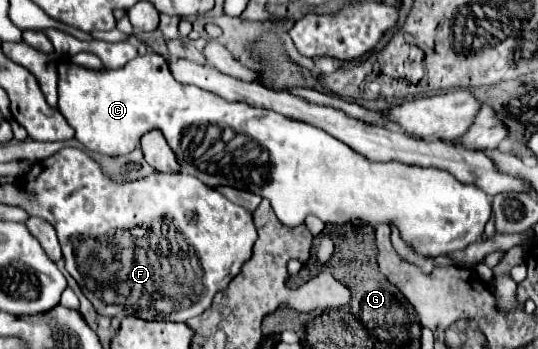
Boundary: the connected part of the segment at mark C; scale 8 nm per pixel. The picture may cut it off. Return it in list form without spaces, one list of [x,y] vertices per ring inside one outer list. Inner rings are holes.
[[[153,51],[143,57],[135,57],[121,69],[87,69],[59,61],[57,75],[57,109],[75,129],[75,139],[87,149],[109,157],[127,155],[139,147],[145,133],[159,129],[177,155],[181,171],[201,179],[209,187],[231,185],[269,199],[283,225],[301,225],[307,215],[317,215],[325,223],[349,223],[353,227],[383,223],[397,229],[401,239],[419,255],[439,257],[463,251],[471,243],[479,241],[487,221],[491,219],[491,201],[487,193],[473,183],[461,183],[451,173],[433,167],[425,169],[401,161],[371,161],[319,127],[287,119],[269,109],[255,109],[245,103],[225,101],[197,85],[183,85],[171,75],[167,61]]]

